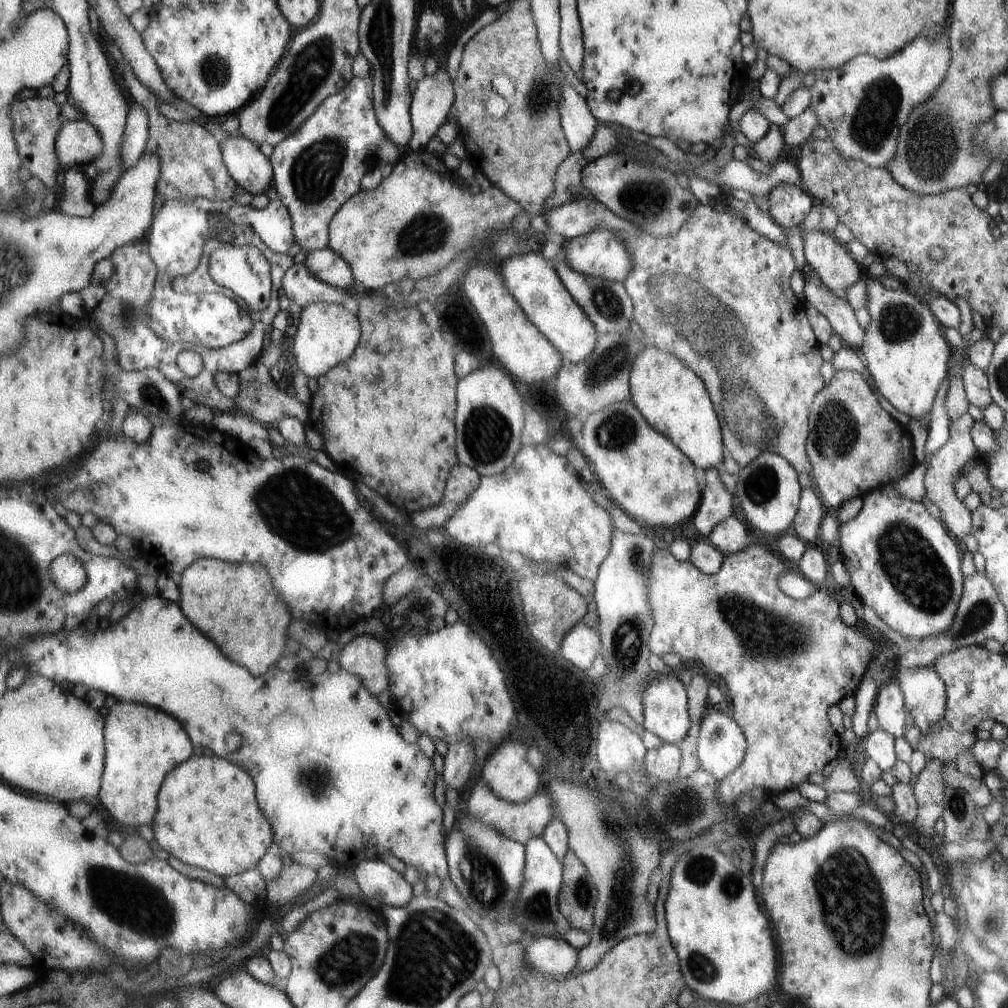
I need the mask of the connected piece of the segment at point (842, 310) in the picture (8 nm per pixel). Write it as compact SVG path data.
M806 274L803 275L806 284L805 301L814 306L828 320L832 331L840 336L843 345L859 350L864 342L865 330L859 326L850 304L845 299L834 295L824 287L824 284L817 280L810 280Z

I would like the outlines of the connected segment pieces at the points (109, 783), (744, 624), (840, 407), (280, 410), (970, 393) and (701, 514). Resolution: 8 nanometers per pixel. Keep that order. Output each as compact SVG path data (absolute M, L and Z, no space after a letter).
M120 702L107 716L107 766L101 801L120 823L126 826L153 826L159 814L160 796L166 778L194 754L194 742L172 714L154 706Z
M750 543L744 550L740 550L736 554L724 555L723 558L720 572L716 575L706 575L691 561L680 562L670 549L656 550L654 562L650 566L650 582L648 582L650 598L648 600L652 606L654 620L656 620L651 642L653 654L663 658L665 654L673 653L678 655L684 663L694 662L694 660L700 661L710 672L720 676L728 686L728 698L732 702L732 718L736 718L736 722L740 722L740 726L744 726L744 734L748 734L748 762L744 762L744 766L740 766L740 770L736 770L736 774L732 774L732 778L727 777L724 780L719 780L718 797L720 804L725 809L733 810L738 798L754 790L754 788L762 788L769 799L778 794L798 789L802 783L808 781L810 774L820 772L830 761L834 761L843 753L841 740L830 725L826 710L841 702L846 696L853 696L857 693L863 675L866 673L866 668L873 658L872 654L876 654L876 644L861 634L860 631L858 632L854 626L846 626L842 622L838 605L841 601L830 598L826 590L818 590L802 601L789 598L778 588L778 576L788 571L786 564L782 558L774 556L763 546Z
M838 370L834 377L822 391L814 398L812 407L810 408L810 415L808 416L808 437L806 438L805 450L810 460L810 465L812 466L812 480L814 488L816 489L818 496L820 497L821 502L828 510L834 515L839 510L841 505L853 498L863 498L866 494L870 493L876 488L882 488L882 486L888 486L896 483L899 480L902 480L906 475L908 475L914 468L916 468L917 462L915 460L913 439L911 435L906 430L903 425L903 421L897 415L895 415L879 398L875 393L872 386L866 383L866 380L858 373L848 370Z
M262 362L257 363L252 366L252 369L246 370L240 375L242 390L240 390L240 396L235 399L238 414L243 414L254 421L267 425L273 422L280 423L285 417L300 418L304 424L309 423L310 407L301 402L298 396L290 396L282 388L278 388L278 383L272 378L270 370Z
M965 361L962 363L959 371L969 404L973 404L980 410L988 408L992 404L992 400L985 372Z
M714 468L701 471L703 502L692 521L700 535L707 539L716 526L734 514L733 494L724 488L718 473Z

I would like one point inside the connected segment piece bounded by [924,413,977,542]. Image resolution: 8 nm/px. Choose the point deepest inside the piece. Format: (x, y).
(948, 461)

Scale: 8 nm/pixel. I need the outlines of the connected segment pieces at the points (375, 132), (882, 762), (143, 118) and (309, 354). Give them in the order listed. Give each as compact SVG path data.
M372 72L366 77L354 78L345 90L328 98L302 128L276 147L270 158L275 170L276 189L294 218L297 249L304 248L314 253L331 247L332 222L343 207L362 191L362 178L379 168L380 145L385 140L393 142L384 132L376 112L375 86Z
M877 729L868 734L868 737L861 741L864 755L878 765L882 773L891 772L896 765L895 739Z
M132 98L129 100L129 105L129 122L124 136L124 154L122 154L122 164L126 173L146 154L150 144L150 128L152 128L150 110Z
M318 303L297 311L297 335L295 336L295 358L308 376L320 378L336 366L347 362L359 350L363 338L363 327L359 314L341 304Z

